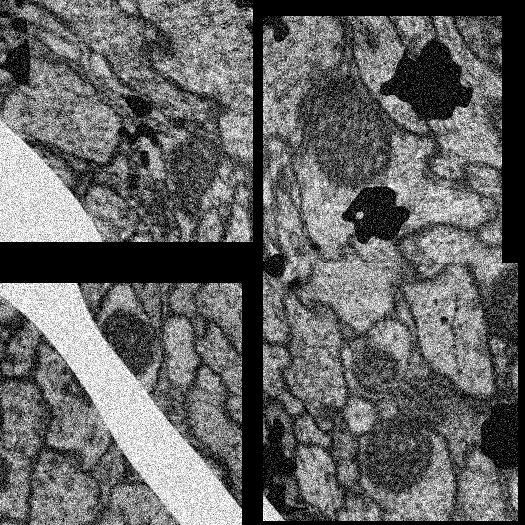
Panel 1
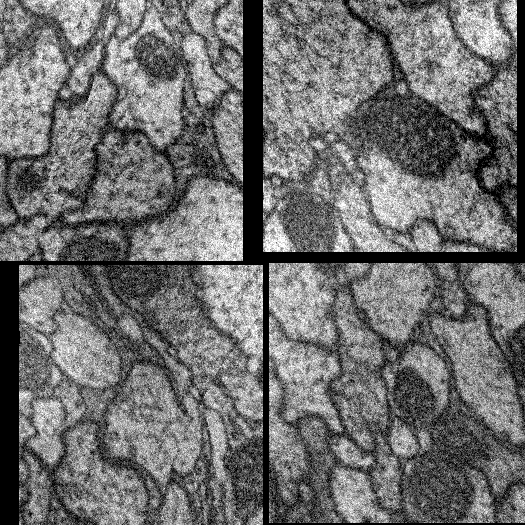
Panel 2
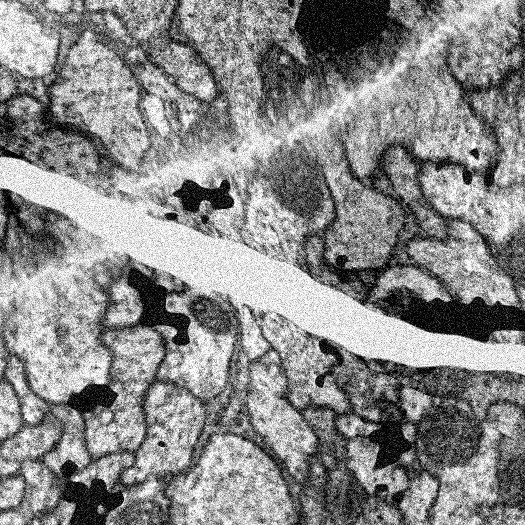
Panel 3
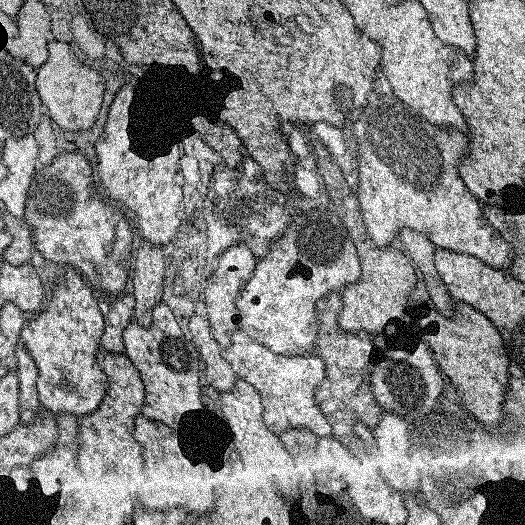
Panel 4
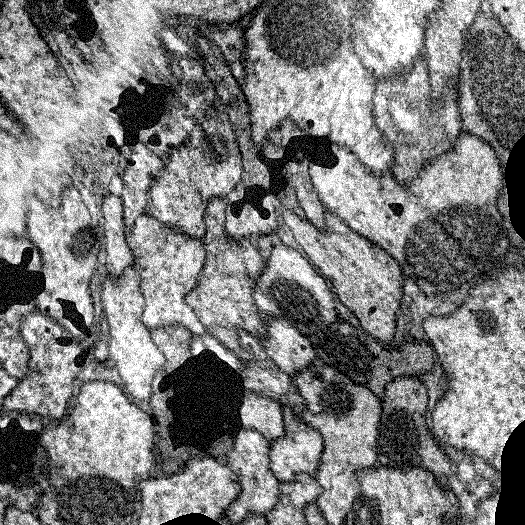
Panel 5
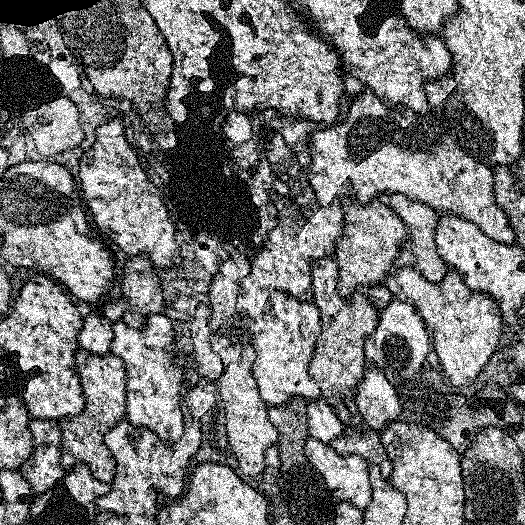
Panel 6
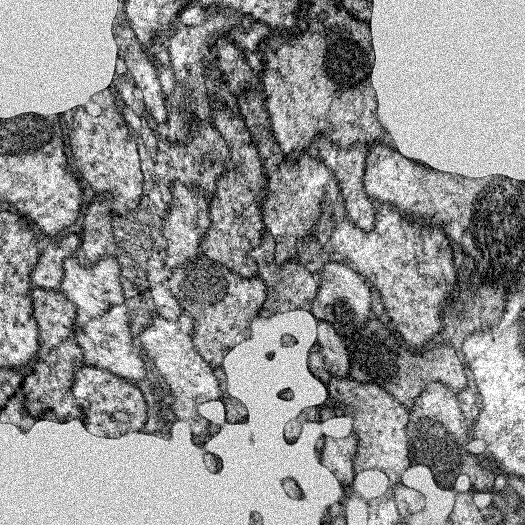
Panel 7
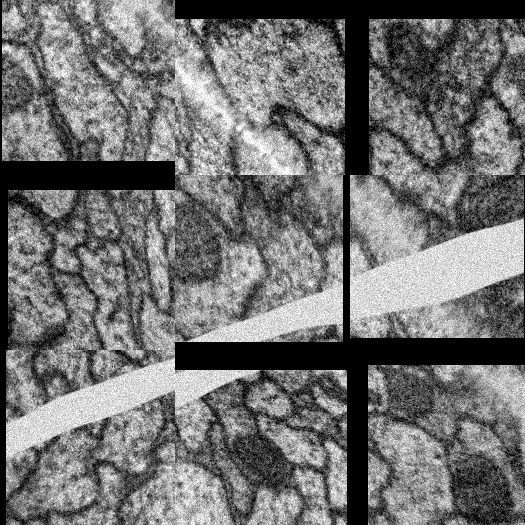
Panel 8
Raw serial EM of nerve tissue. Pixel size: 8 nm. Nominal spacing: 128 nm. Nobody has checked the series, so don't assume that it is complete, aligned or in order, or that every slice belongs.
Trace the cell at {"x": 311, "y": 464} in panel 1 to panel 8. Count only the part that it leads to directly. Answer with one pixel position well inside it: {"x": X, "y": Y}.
{"x": 300, "y": 445}

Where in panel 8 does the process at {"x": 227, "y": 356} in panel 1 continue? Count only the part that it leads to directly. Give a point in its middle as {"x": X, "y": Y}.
{"x": 208, "y": 274}

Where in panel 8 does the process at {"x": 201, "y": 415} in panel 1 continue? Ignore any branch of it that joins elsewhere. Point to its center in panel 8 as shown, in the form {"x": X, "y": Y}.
{"x": 161, "y": 335}

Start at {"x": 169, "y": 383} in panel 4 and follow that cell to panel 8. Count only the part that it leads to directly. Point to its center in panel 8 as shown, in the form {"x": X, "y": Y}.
{"x": 105, "y": 275}

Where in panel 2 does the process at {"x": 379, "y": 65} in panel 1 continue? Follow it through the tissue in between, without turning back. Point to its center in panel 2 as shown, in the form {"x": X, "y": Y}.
{"x": 435, "y": 67}

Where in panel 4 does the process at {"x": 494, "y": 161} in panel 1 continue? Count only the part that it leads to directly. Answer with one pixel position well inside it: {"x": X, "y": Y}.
{"x": 499, "y": 113}

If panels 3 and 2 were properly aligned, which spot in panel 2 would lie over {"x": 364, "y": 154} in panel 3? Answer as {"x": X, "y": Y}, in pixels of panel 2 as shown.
{"x": 377, "y": 200}

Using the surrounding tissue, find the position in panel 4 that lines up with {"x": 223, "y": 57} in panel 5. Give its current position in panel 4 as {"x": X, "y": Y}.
{"x": 320, "y": 141}

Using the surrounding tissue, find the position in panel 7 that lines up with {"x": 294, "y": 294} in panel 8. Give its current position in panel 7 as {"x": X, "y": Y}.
{"x": 286, "y": 296}

